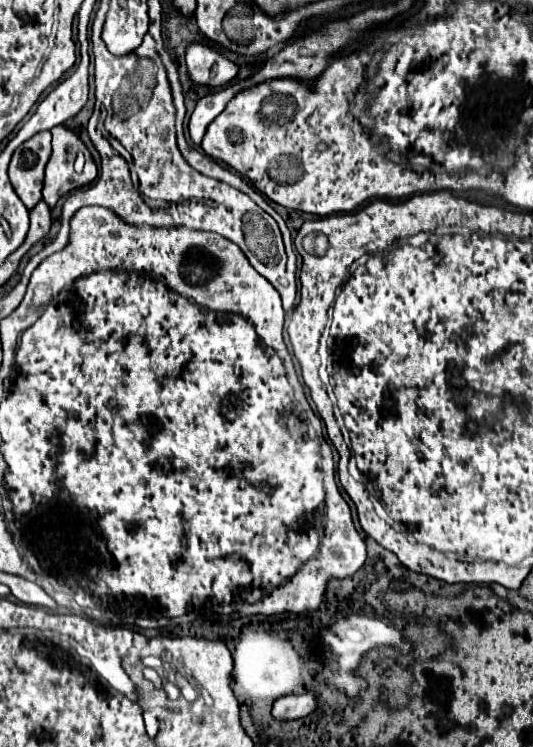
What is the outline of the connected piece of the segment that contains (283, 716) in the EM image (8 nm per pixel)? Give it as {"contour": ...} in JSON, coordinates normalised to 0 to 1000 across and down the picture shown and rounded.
{"contour":[[[576,924],[568,929],[538,929],[516,937],[512,959],[520,964],[557,964],[580,959],[595,948],[591,924]]]}

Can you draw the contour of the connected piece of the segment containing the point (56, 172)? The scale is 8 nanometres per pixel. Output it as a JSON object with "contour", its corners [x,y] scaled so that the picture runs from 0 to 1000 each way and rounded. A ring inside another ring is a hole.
{"contour":[[[114,166],[114,169],[103,169],[103,174],[96,174],[96,179],[99,179],[99,206],[96,206],[96,214],[88,217],[88,228],[84,228],[81,268],[99,278],[118,260],[174,244],[182,236],[182,222],[163,201],[163,195],[156,193],[156,187],[133,171]],[[141,201],[156,201],[159,212],[163,212],[152,233],[144,233],[137,228]]]}

